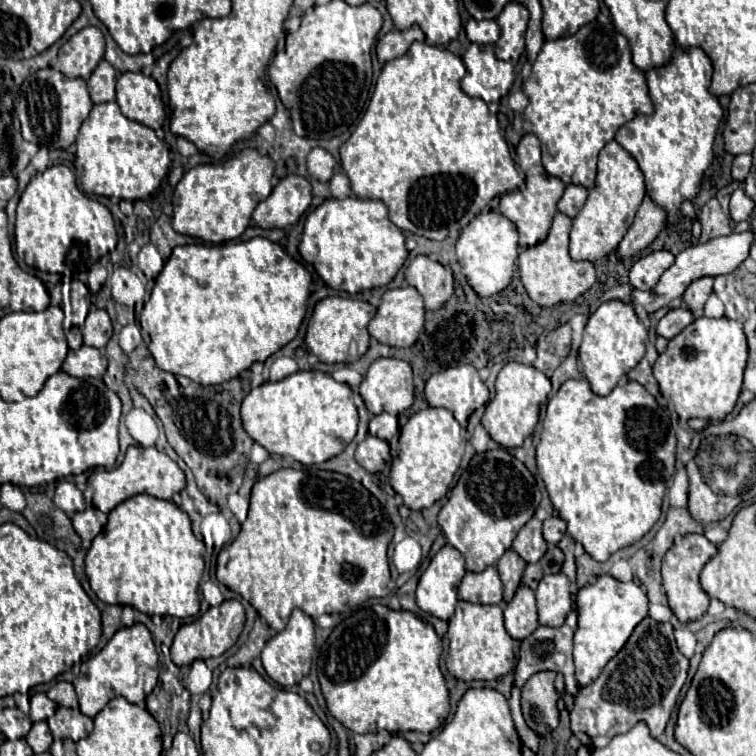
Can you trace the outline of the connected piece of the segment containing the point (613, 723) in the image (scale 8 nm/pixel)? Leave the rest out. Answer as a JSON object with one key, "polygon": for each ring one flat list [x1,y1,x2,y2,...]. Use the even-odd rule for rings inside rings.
{"polygon":[[646,616,624,648,604,666,602,674,580,690,570,712,574,736,590,750,606,746,616,734,628,732,636,722,646,722,650,734,658,738,678,702,680,690,688,680,690,660,678,650,670,622,656,622]]}

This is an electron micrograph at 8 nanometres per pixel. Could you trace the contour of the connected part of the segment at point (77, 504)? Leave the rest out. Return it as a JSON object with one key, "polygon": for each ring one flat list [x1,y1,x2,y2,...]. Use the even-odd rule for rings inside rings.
{"polygon":[[62,480,62,482,56,486,54,504,56,504,60,510,68,512,68,516,72,516,74,512,80,512,80,510,86,508,82,492,76,488,76,484,72,484,72,482,68,482,68,480]]}

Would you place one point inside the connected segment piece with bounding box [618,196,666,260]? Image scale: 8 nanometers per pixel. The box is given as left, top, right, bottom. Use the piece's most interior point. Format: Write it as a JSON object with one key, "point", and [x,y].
{"point":[650,219]}

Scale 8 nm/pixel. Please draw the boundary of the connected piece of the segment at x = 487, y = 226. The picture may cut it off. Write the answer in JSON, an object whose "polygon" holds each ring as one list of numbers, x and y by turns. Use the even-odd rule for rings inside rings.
{"polygon":[[480,212,460,234,456,242,456,256,462,272,478,296,494,296,506,290,512,282,518,260,518,232,516,226,500,212]]}

